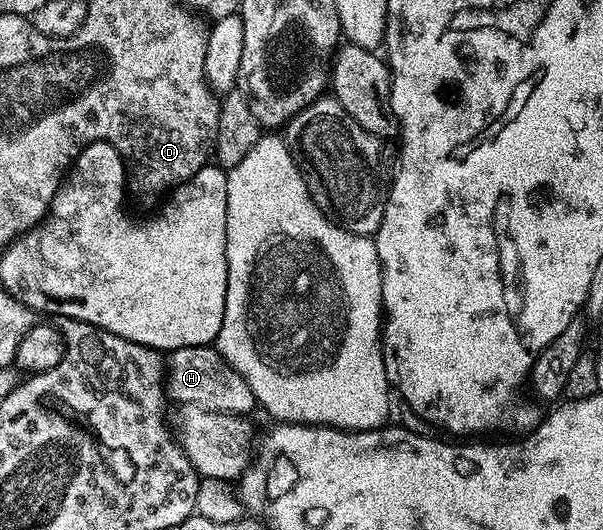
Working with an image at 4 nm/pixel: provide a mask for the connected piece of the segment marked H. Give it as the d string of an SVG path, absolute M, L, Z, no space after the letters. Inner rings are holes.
M206 345L201 347L187 347L174 349L167 358L165 364L165 390L168 397L175 400L174 403L189 404L201 406L202 409L212 410L213 413L233 413L235 415L242 415L245 410L249 409L253 400L250 395L243 394L243 397L235 397L235 384L237 385L237 378L233 370L221 365L221 358L219 354L212 348Z

